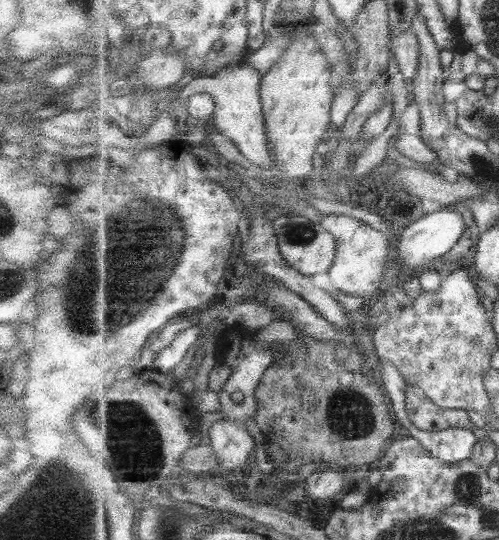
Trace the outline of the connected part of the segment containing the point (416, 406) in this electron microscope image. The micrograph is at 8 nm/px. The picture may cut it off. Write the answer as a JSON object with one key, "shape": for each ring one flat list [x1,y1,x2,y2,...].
{"shape":[[409,383,407,408,414,425,426,432,445,431,451,428,472,430,475,427,466,411,437,406,419,385]]}

